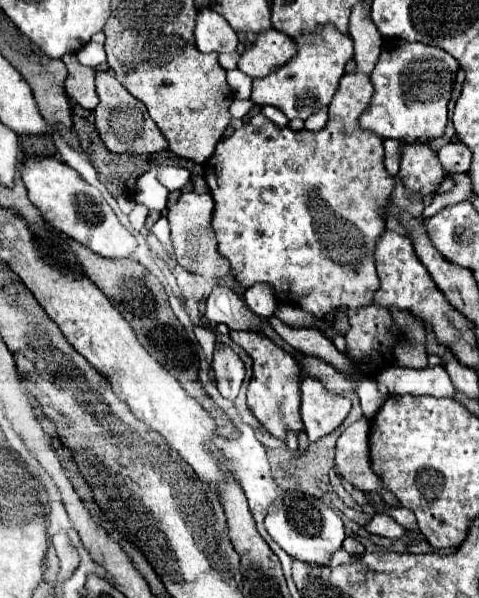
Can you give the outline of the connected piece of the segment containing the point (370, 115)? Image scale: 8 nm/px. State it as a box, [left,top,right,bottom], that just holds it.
[359,39,459,143]

